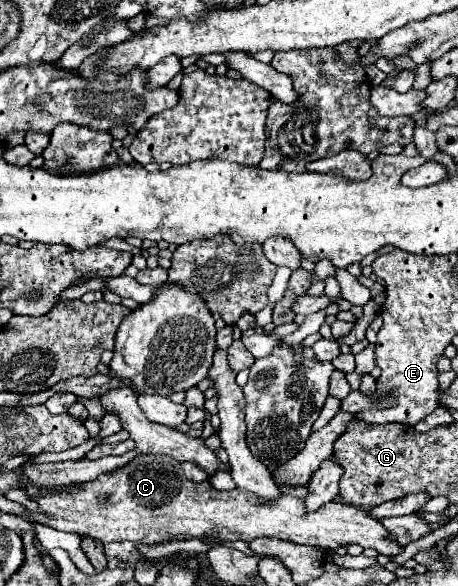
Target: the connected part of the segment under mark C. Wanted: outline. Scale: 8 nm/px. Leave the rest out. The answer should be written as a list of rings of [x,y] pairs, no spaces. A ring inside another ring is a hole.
[[[139,454],[133,462],[129,462],[125,468],[115,470],[111,474],[101,474],[93,482],[85,484],[71,484],[69,490],[57,492],[57,494],[47,494],[41,498],[35,498],[39,504],[37,512],[25,510],[25,516],[33,522],[63,530],[63,532],[75,532],[79,536],[91,536],[101,542],[143,542],[143,544],[157,544],[165,542],[167,538],[203,538],[211,536],[217,540],[243,540],[243,542],[253,542],[255,538],[279,538],[279,540],[289,540],[295,544],[313,544],[313,546],[323,546],[329,550],[337,550],[339,546],[351,546],[359,544],[361,548],[373,548],[379,554],[385,556],[397,556],[403,552],[403,546],[397,544],[397,540],[383,530],[383,524],[375,518],[371,518],[365,510],[359,510],[355,506],[339,504],[339,502],[329,502],[323,504],[317,512],[307,512],[303,506],[301,498],[293,496],[281,496],[275,502],[261,504],[253,494],[247,494],[243,490],[215,490],[209,480],[203,482],[191,482],[183,478],[181,464],[169,456],[153,456],[153,454]],[[105,494],[107,500],[99,500],[99,496]]]

